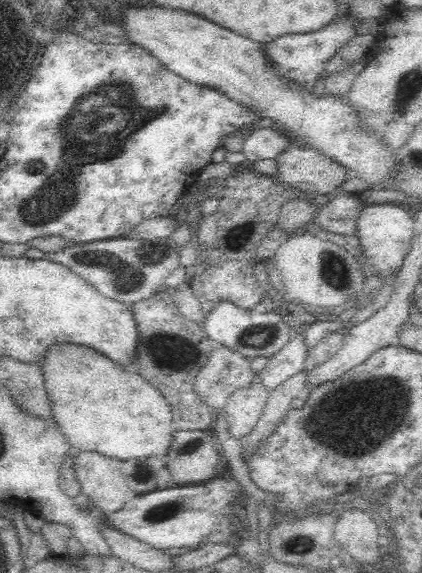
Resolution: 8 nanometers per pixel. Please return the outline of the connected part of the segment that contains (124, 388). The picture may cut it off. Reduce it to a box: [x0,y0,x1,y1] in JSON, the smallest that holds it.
[39,343,174,461]

